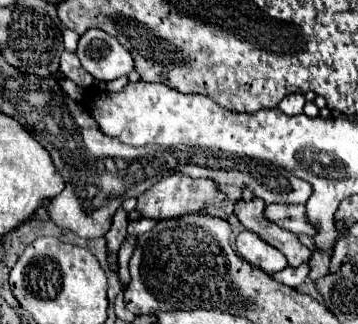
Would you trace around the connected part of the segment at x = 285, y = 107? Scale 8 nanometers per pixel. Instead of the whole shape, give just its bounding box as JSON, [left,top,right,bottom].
[278,94,305,116]

